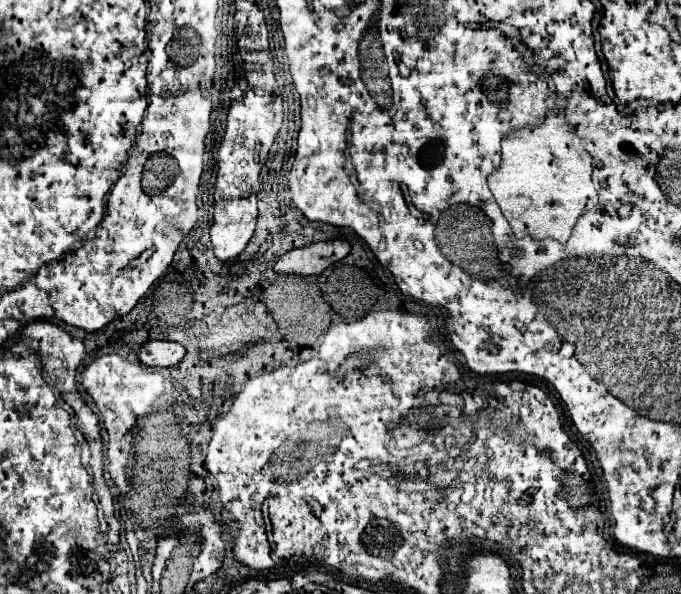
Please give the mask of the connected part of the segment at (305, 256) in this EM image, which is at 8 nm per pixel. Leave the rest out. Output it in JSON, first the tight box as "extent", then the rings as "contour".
{"extent":[274,240,350,274],"contour":[[[326,240],[314,242],[304,248],[286,252],[276,264],[274,270],[280,274],[322,274],[334,262],[340,262],[350,254],[350,244],[346,240]]]}

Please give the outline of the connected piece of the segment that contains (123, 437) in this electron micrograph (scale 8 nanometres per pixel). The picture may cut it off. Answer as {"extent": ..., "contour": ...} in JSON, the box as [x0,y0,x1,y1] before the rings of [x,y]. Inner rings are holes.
{"extent":[80,354,164,498],"contour":[[[108,354],[108,356],[96,358],[92,364],[88,364],[82,370],[80,376],[82,376],[80,378],[82,386],[92,396],[92,400],[94,400],[100,416],[102,416],[102,424],[108,432],[108,452],[106,452],[108,472],[120,490],[118,498],[124,498],[126,464],[128,464],[130,450],[132,450],[130,432],[136,426],[138,418],[152,414],[152,408],[156,406],[158,398],[164,392],[164,378],[158,370],[144,368],[142,364],[132,364],[124,358],[120,358],[118,354]]]}

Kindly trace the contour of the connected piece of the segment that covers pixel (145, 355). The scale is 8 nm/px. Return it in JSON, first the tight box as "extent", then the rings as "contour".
{"extent":[138,340,186,366],"contour":[[[148,340],[146,344],[140,346],[138,350],[138,360],[146,366],[176,366],[182,356],[186,354],[186,350],[176,344],[176,342],[168,342],[168,340]]]}

